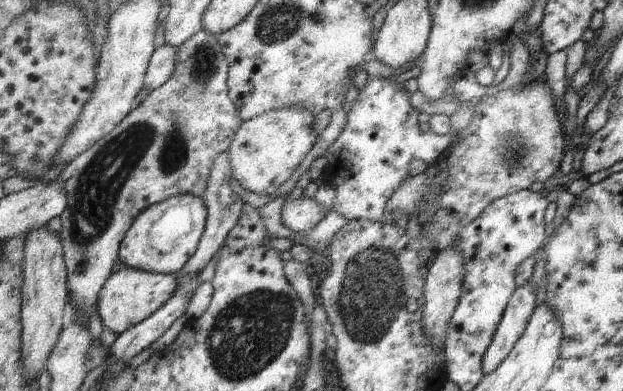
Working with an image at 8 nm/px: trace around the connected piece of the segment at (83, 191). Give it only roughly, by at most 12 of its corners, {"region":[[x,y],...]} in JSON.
{"region":[[219,35],[57,178],[88,325],[136,217],[204,198],[244,121]]}

